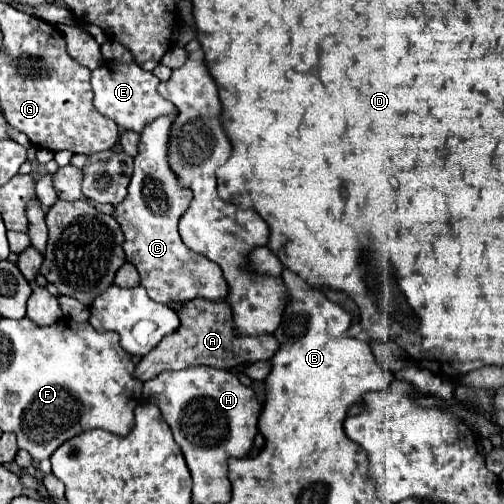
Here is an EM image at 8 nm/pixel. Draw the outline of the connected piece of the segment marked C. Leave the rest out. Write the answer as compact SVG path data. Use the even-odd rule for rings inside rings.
M163 115L163 117L157 117L155 121L151 121L141 131L139 153L135 157L135 169L133 169L133 177L129 183L129 193L119 205L115 205L113 217L117 219L117 223L121 225L121 229L125 233L125 243L123 243L125 257L139 271L141 285L147 289L147 293L153 301L167 303L171 307L181 305L183 301L191 301L195 297L207 297L211 301L221 301L227 297L227 283L221 273L221 267L205 257L199 257L197 253L191 253L191 249L185 247L185 243L181 241L179 231L177 231L177 223L179 223L181 215L187 211L187 205L191 201L189 199L191 191L179 187L175 173L171 173L171 167L167 165L167 143L169 143L171 123L173 123L173 117Z

